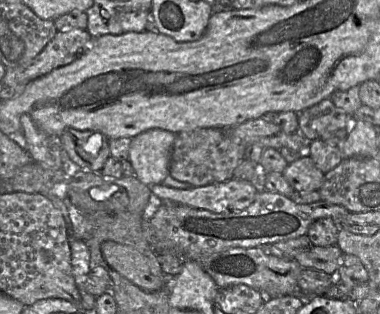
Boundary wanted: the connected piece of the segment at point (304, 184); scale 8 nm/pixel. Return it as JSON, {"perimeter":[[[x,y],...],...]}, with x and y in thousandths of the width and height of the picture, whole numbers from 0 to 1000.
{"perimeter":[[[813,494],[761,519],[742,554],[776,608],[839,608],[855,564]]]}

